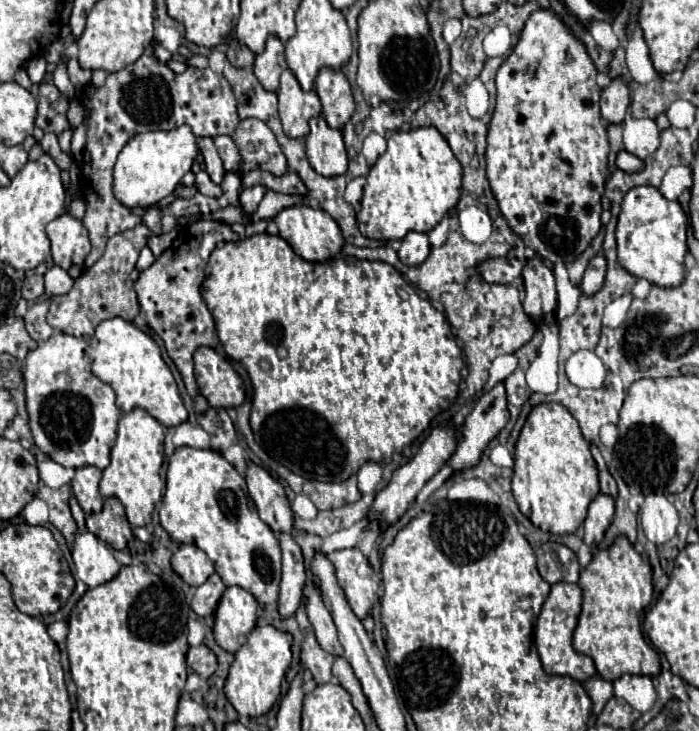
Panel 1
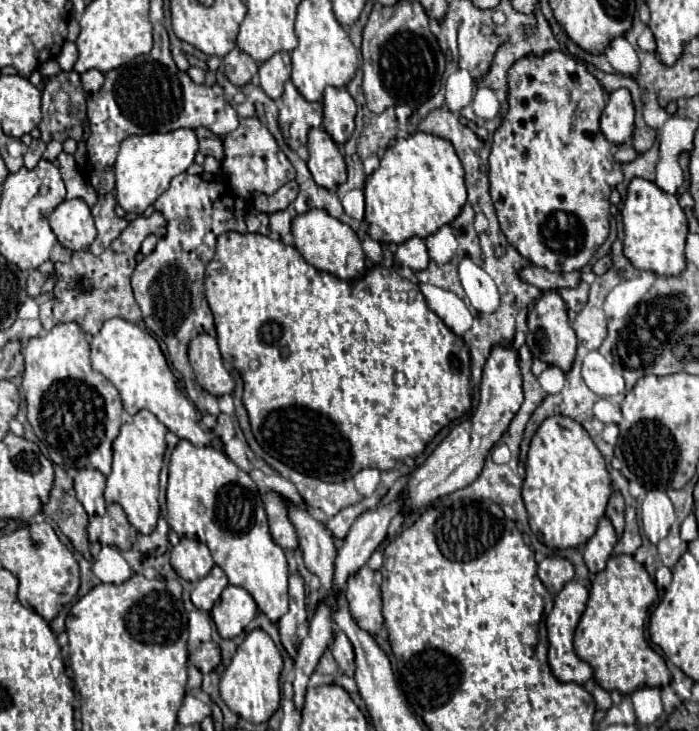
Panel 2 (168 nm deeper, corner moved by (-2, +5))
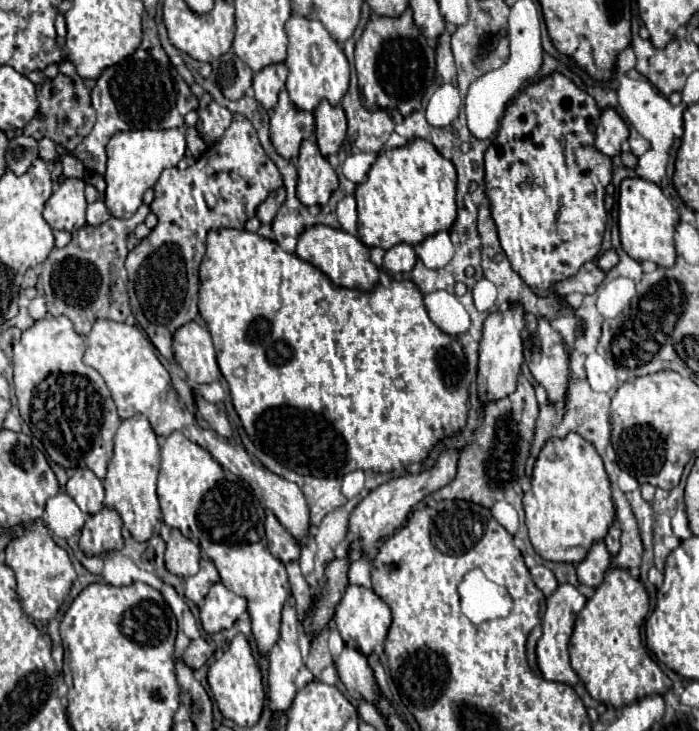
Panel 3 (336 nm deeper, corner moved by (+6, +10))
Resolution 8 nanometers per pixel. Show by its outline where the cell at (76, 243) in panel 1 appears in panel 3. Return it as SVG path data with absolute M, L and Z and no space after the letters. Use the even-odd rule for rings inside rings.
M66 178L62 180L44 208L44 220L52 230L66 230L70 234L78 232L86 224L86 198L84 180Z

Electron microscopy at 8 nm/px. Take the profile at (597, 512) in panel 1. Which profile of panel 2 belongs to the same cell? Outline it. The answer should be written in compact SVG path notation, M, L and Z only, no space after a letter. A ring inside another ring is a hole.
M602 517L600 523L598 523L598 529L596 533L586 541L586 545L582 547L582 555L584 555L584 561L590 569L590 573L598 573L606 567L606 559L610 557L614 545L618 541L618 535L610 523L608 517Z

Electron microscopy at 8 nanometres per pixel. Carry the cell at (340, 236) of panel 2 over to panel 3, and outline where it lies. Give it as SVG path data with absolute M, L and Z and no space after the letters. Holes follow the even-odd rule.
M316 224L316 226L306 228L306 232L302 232L300 238L298 238L296 256L314 264L334 284L344 286L344 288L368 292L378 284L378 278L380 278L380 270L370 260L370 248L364 246L358 236L352 236L344 230L336 230L336 228L330 228L330 226Z

